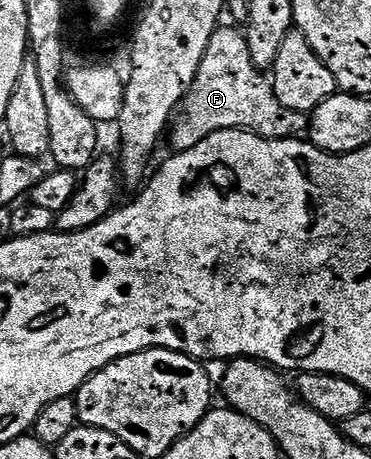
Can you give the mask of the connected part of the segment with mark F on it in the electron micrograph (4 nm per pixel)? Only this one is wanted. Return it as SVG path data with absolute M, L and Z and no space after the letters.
M265 74L260 77L260 85L244 85L244 87L238 83L234 75L196 75L180 109L168 131L172 147L170 149L177 154L196 148L206 137L220 131L246 130L264 139L289 139L303 136L310 127L310 117L307 112L287 110L281 105L273 91L271 80Z

